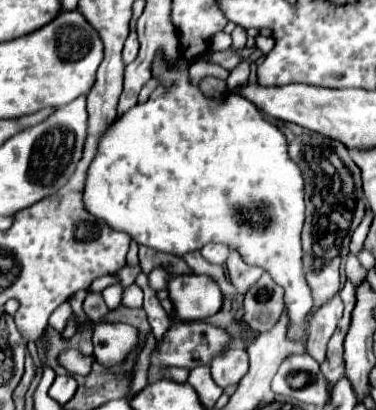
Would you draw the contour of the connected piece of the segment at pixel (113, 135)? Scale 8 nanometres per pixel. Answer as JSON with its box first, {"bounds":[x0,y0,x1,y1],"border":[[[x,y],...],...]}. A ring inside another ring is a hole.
{"bounds":[83,52,313,338],"border":[[[161,52],[155,54],[151,74],[159,80],[159,86],[145,104],[129,108],[103,132],[97,154],[87,170],[83,188],[85,210],[103,220],[109,228],[127,232],[137,244],[159,252],[183,256],[211,242],[229,246],[229,250],[239,252],[247,264],[261,266],[283,286],[291,318],[289,338],[301,338],[305,334],[303,318],[313,306],[301,264],[301,228],[305,214],[301,170],[289,160],[285,134],[275,124],[239,94],[227,94],[221,100],[207,98],[199,86],[189,80],[189,64],[185,56],[167,60]],[[245,204],[269,204],[271,224],[265,232],[241,224],[237,208],[245,208]]]}

